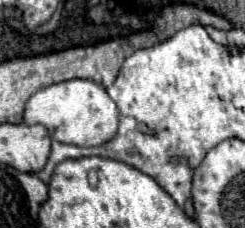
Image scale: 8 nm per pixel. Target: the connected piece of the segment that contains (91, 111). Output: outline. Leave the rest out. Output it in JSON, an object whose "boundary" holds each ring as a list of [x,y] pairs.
{"boundary":[[[66,80],[46,86],[32,94],[24,110],[26,124],[42,124],[50,136],[62,144],[74,146],[100,146],[114,138],[118,128],[118,108],[108,96],[106,88],[92,80]]]}

